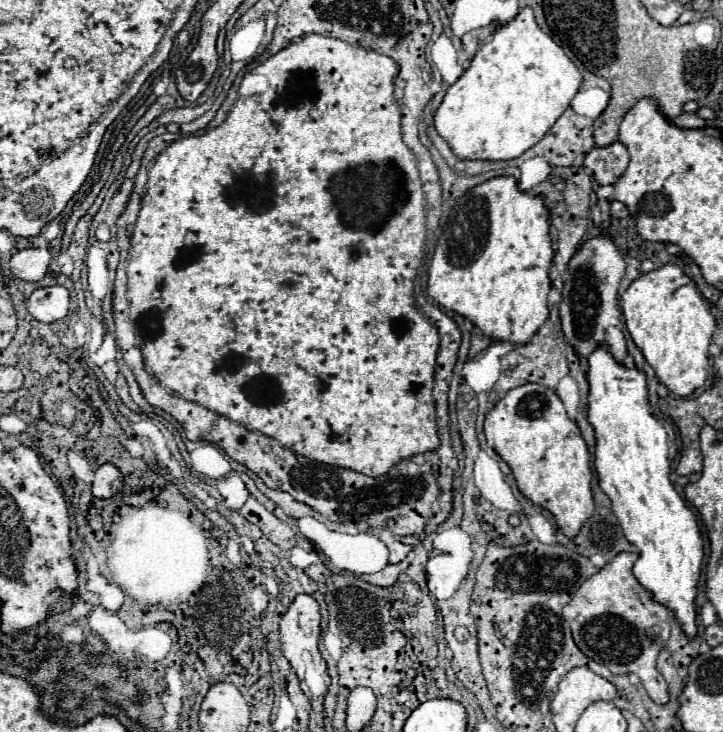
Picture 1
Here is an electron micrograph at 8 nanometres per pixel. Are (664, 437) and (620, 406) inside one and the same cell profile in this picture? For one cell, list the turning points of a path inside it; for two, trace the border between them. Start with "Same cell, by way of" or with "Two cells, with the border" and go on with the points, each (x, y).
Same cell, by way of (643, 423)

